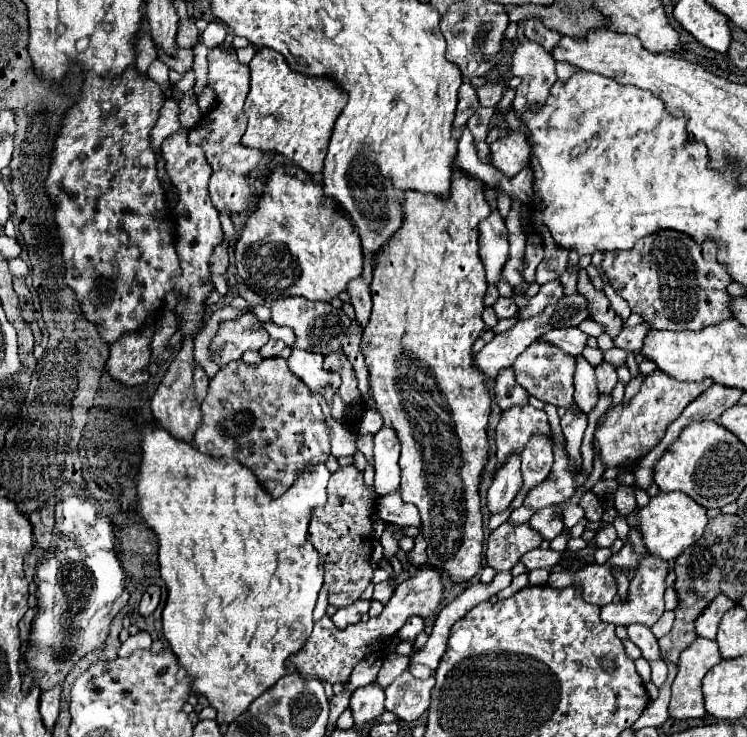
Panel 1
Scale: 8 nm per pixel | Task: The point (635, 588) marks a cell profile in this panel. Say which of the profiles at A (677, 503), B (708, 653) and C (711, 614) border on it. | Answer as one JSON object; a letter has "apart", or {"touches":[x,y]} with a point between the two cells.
{"A":{"touches":[657,556]},"B":"apart","C":"apart"}

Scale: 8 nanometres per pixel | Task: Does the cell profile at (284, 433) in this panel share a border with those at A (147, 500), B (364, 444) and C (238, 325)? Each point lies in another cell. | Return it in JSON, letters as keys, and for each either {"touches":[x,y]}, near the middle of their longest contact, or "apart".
{"A":{"touches":[237,461]},"B":"apart","C":{"touches":[230,361]}}

